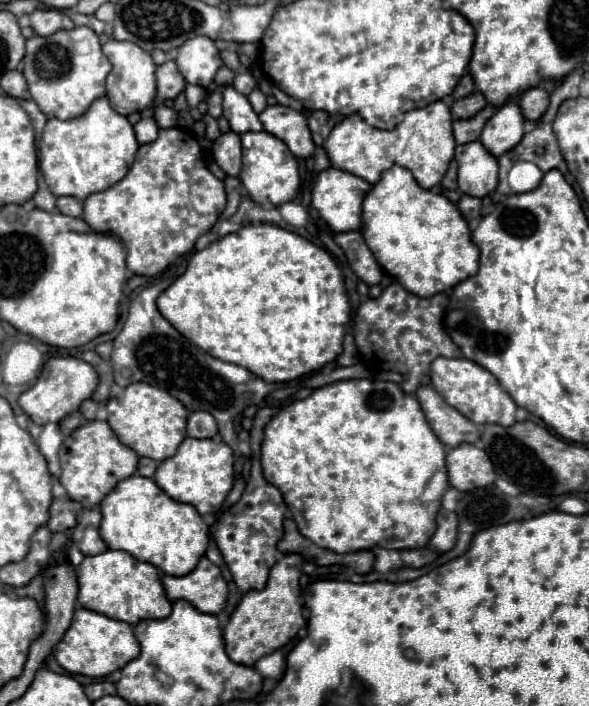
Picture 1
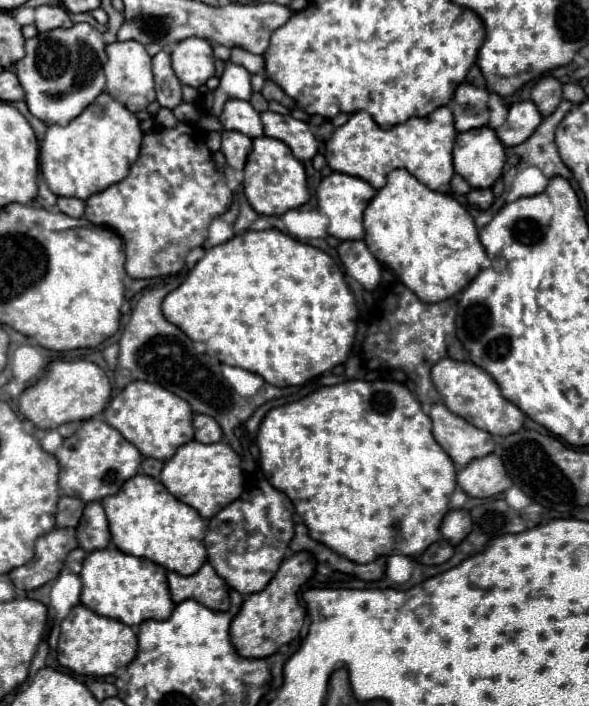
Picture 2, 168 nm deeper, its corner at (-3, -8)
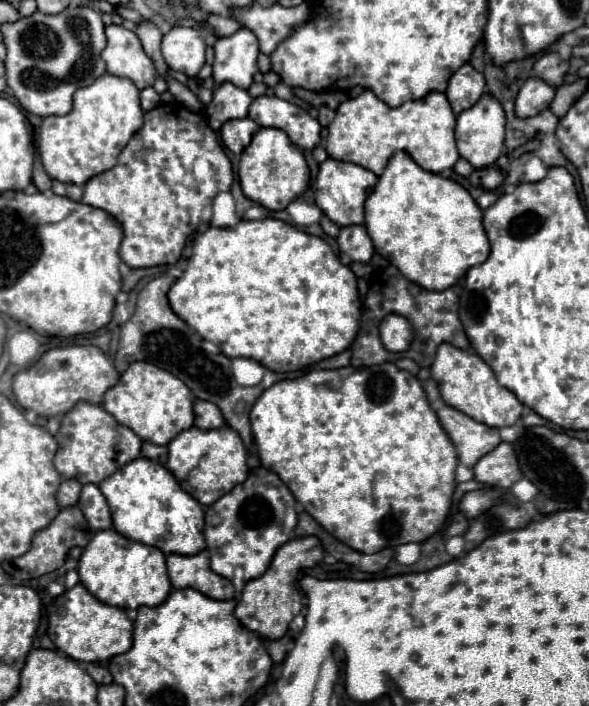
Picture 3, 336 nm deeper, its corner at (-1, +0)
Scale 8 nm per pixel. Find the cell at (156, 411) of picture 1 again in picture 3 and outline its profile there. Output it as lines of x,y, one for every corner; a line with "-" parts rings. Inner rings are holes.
132,362
128,370
120,376
120,382
110,388
104,396
102,406
122,424
132,428
142,440
154,444
168,444
176,434
194,424
194,396
190,388
174,374
150,364

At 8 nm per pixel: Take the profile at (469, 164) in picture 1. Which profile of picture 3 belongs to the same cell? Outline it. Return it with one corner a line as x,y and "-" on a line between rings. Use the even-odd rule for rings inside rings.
482,94
482,98
470,110
464,110
458,116
456,144
458,144
460,156
466,158
474,168
492,166
504,148
504,124
506,124
506,116
504,116
502,104
494,96

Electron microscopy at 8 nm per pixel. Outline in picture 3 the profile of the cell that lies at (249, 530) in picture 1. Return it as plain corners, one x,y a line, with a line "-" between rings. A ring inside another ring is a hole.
264,466
252,470
250,476
246,478
246,482
238,484
234,490
230,490
230,494
224,494
222,498
218,498
218,502
214,502
212,506
206,508
204,538
208,544
212,570
216,574
232,580
234,570
240,566
240,568
244,568
244,580
246,582
262,576
266,572
266,566
270,564
270,558
278,550
278,546
282,546
288,538
294,536
292,532
296,528
296,522
298,522
298,514
296,514
294,504
296,504
296,500
294,500
292,492
272,470
268,470

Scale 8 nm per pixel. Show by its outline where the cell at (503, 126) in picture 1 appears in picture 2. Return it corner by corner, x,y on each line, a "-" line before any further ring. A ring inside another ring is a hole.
524,100
510,106
506,122
500,128
496,128
496,136
504,146
518,146
532,136
532,132
538,128
540,122
542,116
536,110
534,102

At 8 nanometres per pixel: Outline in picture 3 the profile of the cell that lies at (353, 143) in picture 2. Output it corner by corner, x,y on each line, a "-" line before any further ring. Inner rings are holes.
364,90
336,108
336,118
327,127
328,135
323,146
328,156
366,166
366,170
376,176
382,174
390,156
398,150
406,150
424,170
440,174
452,168
460,158
454,140
454,126
456,116
444,92
430,92
422,100
390,108
372,90

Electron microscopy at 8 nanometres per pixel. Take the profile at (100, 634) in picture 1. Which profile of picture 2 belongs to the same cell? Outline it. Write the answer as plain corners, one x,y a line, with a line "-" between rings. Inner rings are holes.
78,604
62,622
62,634
58,640
58,662
74,674
80,676
110,676
116,670
128,666
132,658
136,658
136,632
112,618
104,618
88,610
86,606

